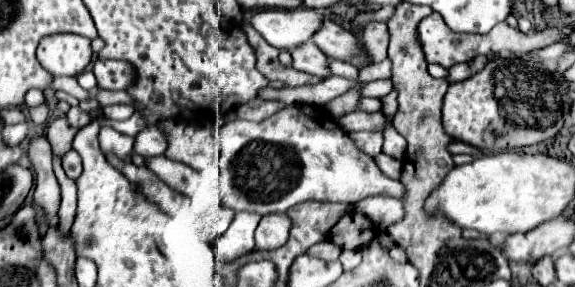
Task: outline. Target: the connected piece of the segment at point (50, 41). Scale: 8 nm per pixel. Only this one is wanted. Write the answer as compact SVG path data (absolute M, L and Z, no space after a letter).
M54 34L40 40L38 62L52 76L78 76L92 58L90 40L78 34Z

